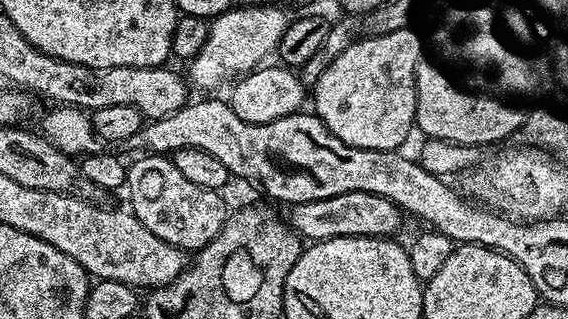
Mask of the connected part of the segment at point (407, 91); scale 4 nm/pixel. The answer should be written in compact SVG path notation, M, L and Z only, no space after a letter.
M401 30L400 32L388 32L388 36L362 36L348 48L344 48L344 52L340 52L340 56L336 56L336 60L332 60L332 64L328 64L324 76L320 76L320 80L312 87L312 102L314 98L312 110L328 128L328 132L332 132L332 136L344 140L344 144L348 144L352 148L368 148L369 150L398 150L402 148L406 142L406 137L410 134L410 129L412 131L415 129L418 116L418 89L414 77L418 71L419 62L423 61L424 58L420 35L418 30Z

